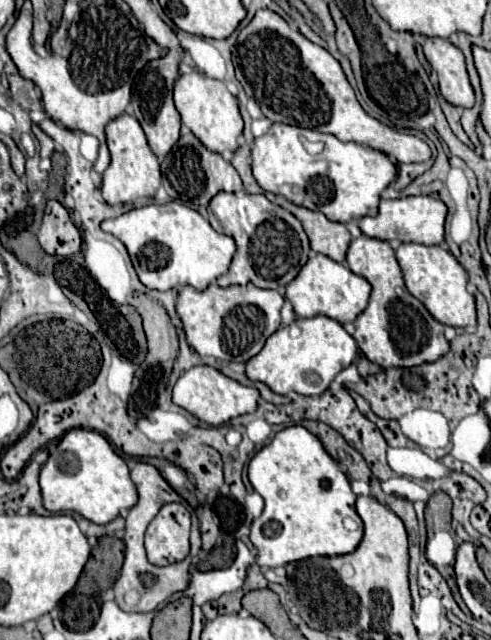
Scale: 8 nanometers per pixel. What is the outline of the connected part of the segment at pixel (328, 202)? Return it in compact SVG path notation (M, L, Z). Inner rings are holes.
M273 123L265 135L257 137L251 157L253 177L265 191L283 195L295 205L321 211L329 221L339 223L359 219L363 213L375 213L381 191L397 175L387 155L359 143L339 141L335 135L327 135L327 149L311 155L301 141L301 129L285 123Z

